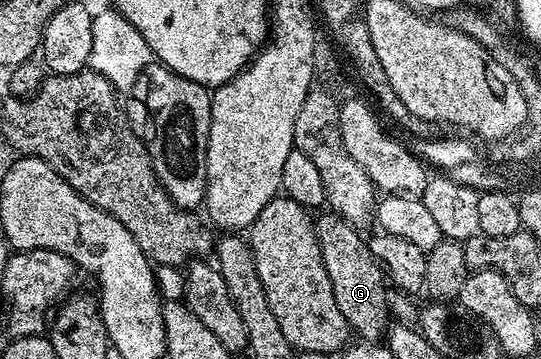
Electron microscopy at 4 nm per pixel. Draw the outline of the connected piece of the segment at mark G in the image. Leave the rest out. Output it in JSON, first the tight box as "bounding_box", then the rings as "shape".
{"bounding_box":[315,214,391,342],"shape":[[[321,214],[325,216],[316,217],[315,227],[317,229],[317,241],[321,251],[321,261],[327,270],[327,278],[331,278],[331,290],[335,294],[335,303],[339,310],[343,310],[343,318],[354,333],[361,335],[360,339],[365,342],[377,342],[386,335],[391,327],[391,317],[387,304],[385,292],[387,281],[382,273],[380,266],[375,262],[371,254],[366,237],[360,236],[358,229],[349,224],[343,218],[332,214]]]}

